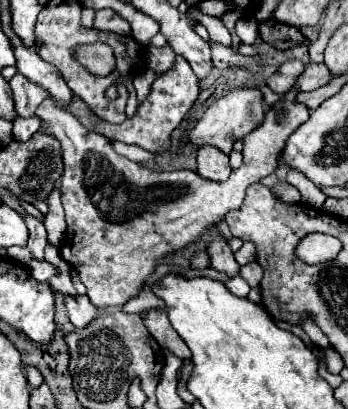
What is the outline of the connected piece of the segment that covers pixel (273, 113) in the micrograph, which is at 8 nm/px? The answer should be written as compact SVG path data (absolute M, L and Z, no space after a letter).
M294 87L294 91L288 91L288 95L282 101L274 103L268 109L264 123L256 131L244 137L244 149L242 149L244 161L222 183L204 179L194 171L168 171L168 173L150 171L122 155L116 155L112 143L104 135L82 127L80 121L70 111L60 111L60 107L52 103L52 99L44 99L38 105L36 115L42 117L42 127L54 133L54 137L60 141L62 163L64 163L62 205L66 211L68 227L60 241L60 255L76 267L80 281L88 289L88 299L98 309L122 307L128 299L136 297L138 291L144 287L146 279L158 267L160 259L192 245L208 229L218 227L218 223L224 219L228 211L238 209L242 205L246 189L252 183L258 183L262 177L276 171L288 137L308 119L310 113L310 109L304 103L296 101L296 95L298 89Z

